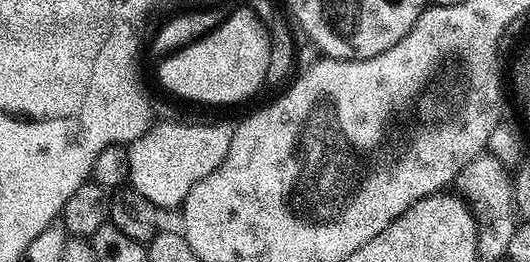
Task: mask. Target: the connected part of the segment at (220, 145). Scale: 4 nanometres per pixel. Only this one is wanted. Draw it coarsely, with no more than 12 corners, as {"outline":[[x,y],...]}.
{"outline":[[158,124],[128,146],[129,187],[159,210],[224,162],[233,127]]}

